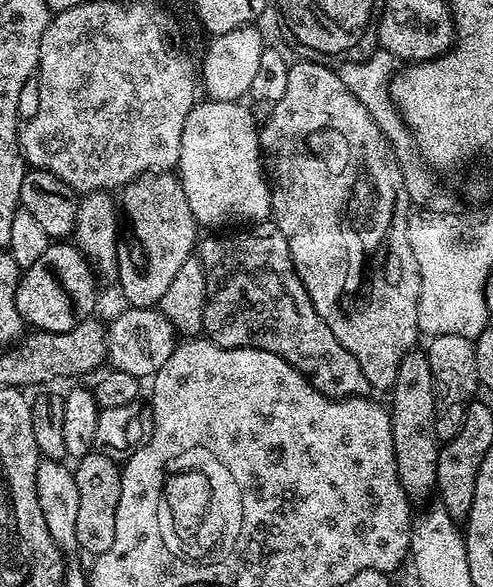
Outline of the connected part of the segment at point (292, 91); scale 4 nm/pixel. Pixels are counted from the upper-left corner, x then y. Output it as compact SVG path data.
M309 59L313 61L293 61L289 66L289 74L287 75L287 91L283 91L283 99L272 102L271 108L273 109L269 113L269 118L266 119L265 125L260 126L260 148L261 156L263 158L264 171L267 174L268 180L271 182L272 190L272 220L283 231L283 235L289 240L289 250L291 251L291 260L293 260L293 270L299 275L299 279L303 283L303 287L307 291L307 295L311 299L311 303L315 307L315 311L319 311L319 319L323 319L323 323L327 323L327 327L331 327L331 335L335 335L335 339L339 339L339 343L343 343L343 347L347 347L347 351L351 351L351 355L355 355L355 359L359 361L359 367L363 369L363 375L367 375L367 383L370 390L377 391L377 389L385 389L385 391L392 390L395 383L395 375L399 375L399 363L403 359L405 353L410 352L414 348L413 345L419 338L419 330L417 327L418 320L418 308L416 304L419 303L419 291L420 291L420 277L419 266L415 263L415 254L411 251L410 240L407 239L407 221L411 212L411 202L408 197L407 187L404 186L404 173L401 170L401 165L397 161L396 155L393 153L392 147L389 145L389 141L384 137L383 131L376 126L375 121L371 115L368 114L368 109L363 107L362 103L359 103L353 94L349 93L347 87L343 85L340 75L336 68L328 69L325 64L317 59Z

